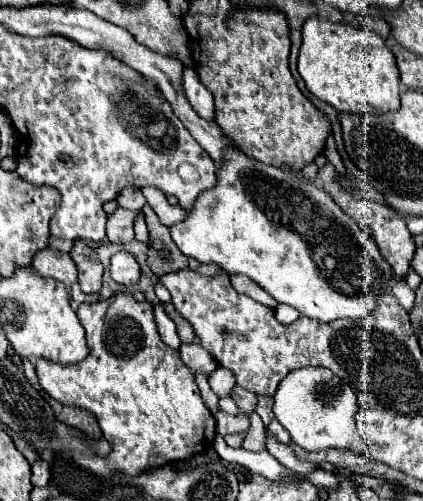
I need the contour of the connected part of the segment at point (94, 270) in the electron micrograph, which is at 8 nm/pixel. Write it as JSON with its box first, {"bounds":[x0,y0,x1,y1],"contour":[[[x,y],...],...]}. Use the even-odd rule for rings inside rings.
{"bounds":[70,240,102,292],"contour":[[[74,240],[70,258],[78,268],[78,284],[82,292],[98,292],[102,282],[102,262],[96,258],[96,252],[90,246],[86,246],[84,240]]]}

